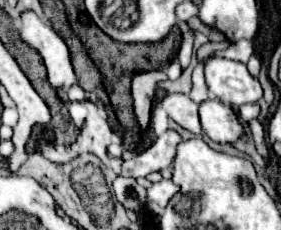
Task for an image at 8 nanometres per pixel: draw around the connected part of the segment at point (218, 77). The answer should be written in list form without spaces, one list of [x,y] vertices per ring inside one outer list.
[[[209,57],[205,63],[205,79],[209,91],[225,105],[241,107],[245,103],[257,103],[263,97],[259,79],[243,63],[231,59]]]

